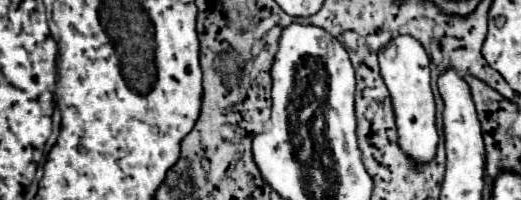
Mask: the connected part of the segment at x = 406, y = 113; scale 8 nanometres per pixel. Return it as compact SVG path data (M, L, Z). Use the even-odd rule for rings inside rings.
M398 36L384 50L380 50L378 60L382 78L392 98L392 108L398 128L398 146L416 164L432 162L436 158L438 130L436 130L436 104L430 88L430 68L428 68L430 58L426 50L412 36Z

